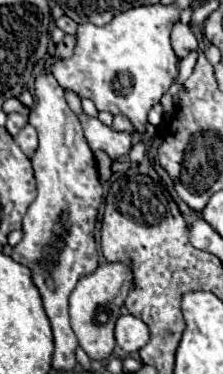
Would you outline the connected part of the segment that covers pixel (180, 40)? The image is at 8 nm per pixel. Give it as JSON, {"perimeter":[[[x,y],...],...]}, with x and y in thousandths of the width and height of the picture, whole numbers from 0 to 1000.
{"perimeter":[[[816,59],[780,64],[780,75],[771,75],[771,128],[780,128],[798,155],[825,155],[852,134],[888,128],[879,96],[861,91],[843,64],[816,64]]]}

